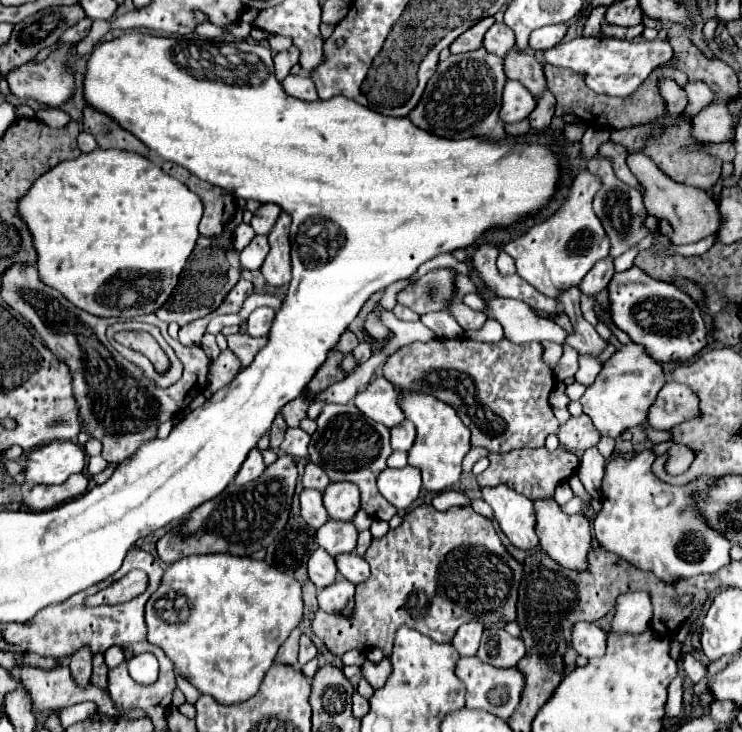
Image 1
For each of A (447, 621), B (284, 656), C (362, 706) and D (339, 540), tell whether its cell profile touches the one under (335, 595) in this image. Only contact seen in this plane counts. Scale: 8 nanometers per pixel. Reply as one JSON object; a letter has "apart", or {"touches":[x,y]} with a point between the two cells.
{"A":{"touches":[341,613]},"B":"apart","C":"apart","D":"apart"}

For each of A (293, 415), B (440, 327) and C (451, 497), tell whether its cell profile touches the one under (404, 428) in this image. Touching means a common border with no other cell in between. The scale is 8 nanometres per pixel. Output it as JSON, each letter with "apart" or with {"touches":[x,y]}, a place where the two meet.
{"A":"apart","B":"apart","C":"apart"}

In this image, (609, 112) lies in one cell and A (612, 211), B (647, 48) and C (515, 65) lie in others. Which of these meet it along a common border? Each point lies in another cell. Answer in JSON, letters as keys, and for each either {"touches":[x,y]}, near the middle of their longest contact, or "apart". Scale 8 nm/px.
{"A":"apart","B":{"touches":[605,93]},"C":{"touches":[544,77]}}

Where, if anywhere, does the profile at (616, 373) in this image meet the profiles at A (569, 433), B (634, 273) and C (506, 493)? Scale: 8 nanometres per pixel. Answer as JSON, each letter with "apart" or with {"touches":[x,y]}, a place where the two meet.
{"A":{"touches":[593,424]},"B":{"touches":[646,352]},"C":"apart"}

